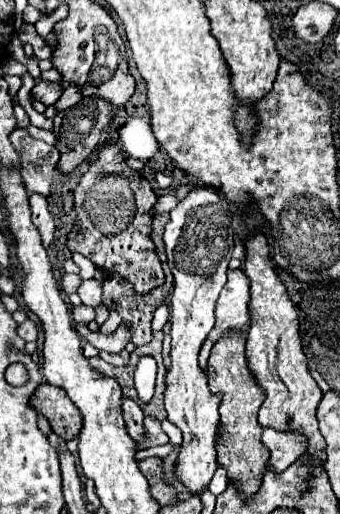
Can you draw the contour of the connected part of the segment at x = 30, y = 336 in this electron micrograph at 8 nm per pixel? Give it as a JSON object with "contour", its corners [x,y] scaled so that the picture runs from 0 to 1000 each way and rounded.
{"contour":[[[76,623],[76,626],[65,626],[65,630],[53,634],[53,650],[59,650],[76,665],[94,665],[94,661],[112,658],[112,638],[100,634],[94,623]]]}

